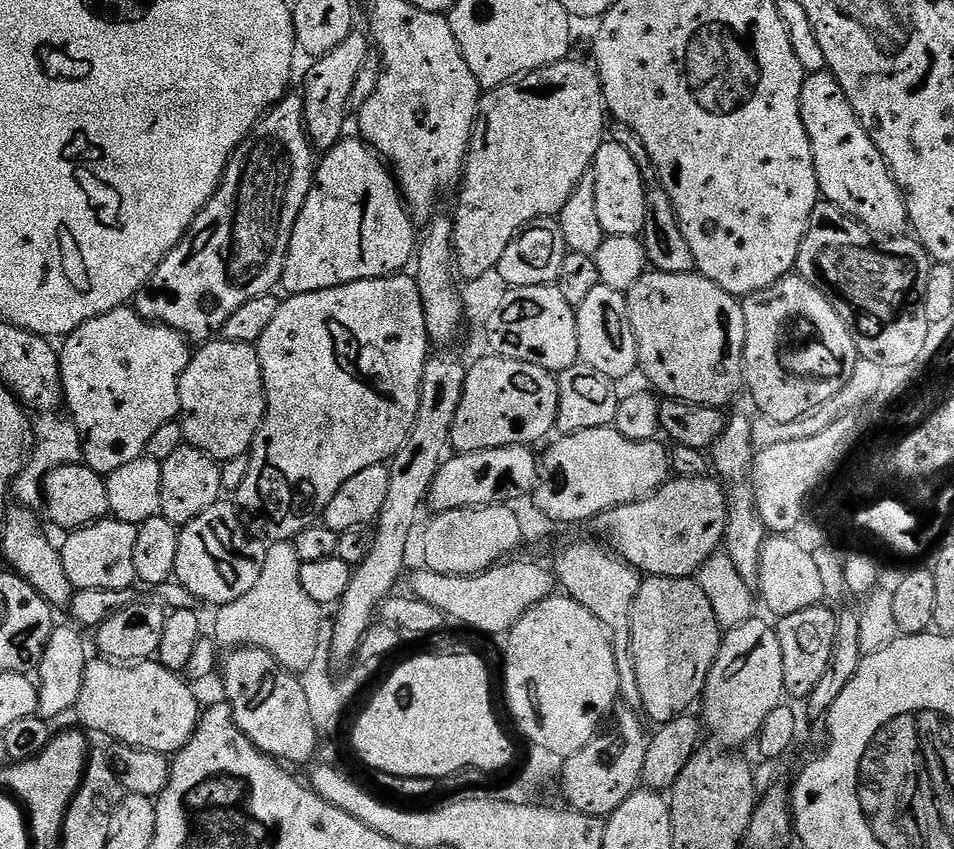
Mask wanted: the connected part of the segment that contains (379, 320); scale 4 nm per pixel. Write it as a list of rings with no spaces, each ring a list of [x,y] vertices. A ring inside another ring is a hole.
[[[408,274],[359,280],[330,290],[288,296],[281,303],[278,314],[274,314],[266,334],[262,334],[262,338],[258,341],[260,365],[264,375],[264,398],[268,402],[268,410],[264,413],[264,420],[260,424],[256,440],[252,444],[252,451],[248,456],[250,470],[246,474],[246,482],[242,482],[240,489],[234,493],[235,503],[245,513],[247,513],[246,511],[257,512],[268,523],[268,532],[272,535],[273,541],[291,541],[306,527],[306,522],[323,513],[330,498],[334,498],[334,494],[338,494],[338,490],[342,490],[342,486],[346,482],[350,482],[350,478],[354,478],[354,474],[366,470],[366,466],[387,465],[392,457],[398,454],[398,450],[402,450],[402,446],[414,426],[414,418],[418,418],[422,378],[430,355],[428,347],[430,347],[430,341],[426,330],[426,314],[422,306],[422,294],[418,290],[415,279]]]

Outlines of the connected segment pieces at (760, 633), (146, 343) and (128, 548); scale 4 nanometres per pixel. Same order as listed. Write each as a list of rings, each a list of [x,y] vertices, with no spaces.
[[[753,618],[737,628],[727,629],[702,693],[702,720],[707,731],[709,728],[714,735],[721,736],[728,746],[744,744],[747,740],[755,741],[760,735],[762,722],[766,722],[766,714],[781,707],[783,700],[780,699],[785,699],[785,696],[782,646],[778,646],[775,627]]]
[[[125,306],[115,308],[106,314],[102,314],[98,318],[94,318],[90,322],[86,322],[82,326],[78,326],[78,330],[74,330],[63,341],[64,349],[59,349],[60,358],[60,377],[62,378],[62,386],[64,387],[64,400],[66,408],[70,413],[70,419],[76,428],[80,431],[80,442],[82,445],[82,460],[88,465],[90,470],[100,473],[101,476],[107,478],[114,470],[118,470],[118,466],[126,466],[126,462],[134,462],[139,456],[145,455],[148,450],[150,438],[161,426],[173,423],[180,415],[180,379],[186,370],[190,359],[189,341],[180,332],[174,331],[173,328],[167,328],[164,324],[154,324],[150,320],[144,320],[137,314],[135,307]]]
[[[105,518],[96,524],[88,524],[75,532],[67,533],[64,544],[59,545],[62,566],[66,570],[66,578],[70,578],[73,589],[76,590],[112,590],[131,589],[137,583],[134,570],[134,542],[136,541],[137,525],[127,524],[115,518]]]

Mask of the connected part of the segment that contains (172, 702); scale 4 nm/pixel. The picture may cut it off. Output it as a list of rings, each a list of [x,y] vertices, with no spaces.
[[[92,658],[86,666],[74,712],[80,715],[89,733],[113,736],[120,740],[116,742],[130,748],[175,754],[184,749],[200,725],[202,704],[196,701],[191,687],[181,673],[163,668],[159,662],[136,662],[129,666],[107,658]]]

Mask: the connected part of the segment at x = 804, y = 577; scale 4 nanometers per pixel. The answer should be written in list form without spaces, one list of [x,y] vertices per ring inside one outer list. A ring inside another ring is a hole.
[[[774,534],[764,541],[760,555],[758,594],[767,610],[780,619],[825,601],[824,587],[811,551],[786,534]]]

